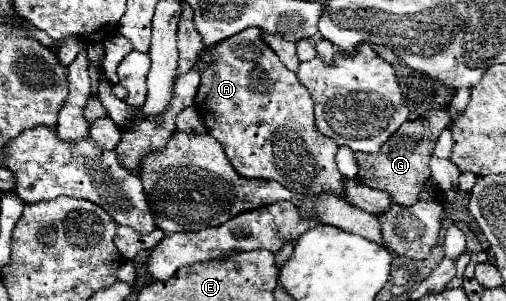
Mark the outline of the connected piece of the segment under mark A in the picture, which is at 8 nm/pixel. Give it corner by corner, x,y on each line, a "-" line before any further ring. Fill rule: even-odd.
247,28
221,40
209,48
209,54
211,60
199,58
193,66
201,72
195,106
207,132
221,142
233,168
243,178
275,180
295,192
319,194
319,200
307,198
299,204
301,216
319,216
323,224
383,244
379,220
341,198
343,176
335,166
337,144
315,128
313,100
307,88
283,68
283,62
263,42
259,28

